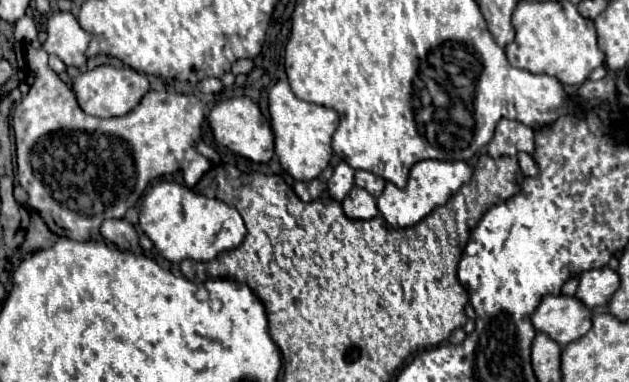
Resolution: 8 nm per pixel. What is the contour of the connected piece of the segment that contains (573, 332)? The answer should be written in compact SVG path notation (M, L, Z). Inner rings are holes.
M546 296L532 314L536 332L548 334L560 346L582 338L590 328L592 310L574 296Z

